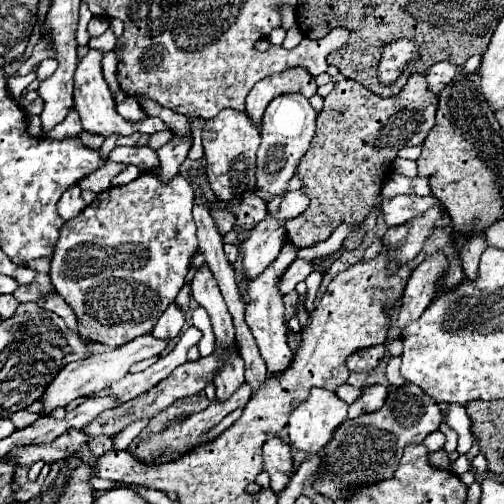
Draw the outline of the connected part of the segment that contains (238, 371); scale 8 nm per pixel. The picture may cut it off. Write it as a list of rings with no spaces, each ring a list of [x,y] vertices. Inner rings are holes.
[[[232,351],[232,355],[226,357],[224,367],[220,369],[220,373],[214,379],[218,401],[228,401],[230,395],[236,389],[240,389],[242,383],[244,383],[244,361],[236,351]]]

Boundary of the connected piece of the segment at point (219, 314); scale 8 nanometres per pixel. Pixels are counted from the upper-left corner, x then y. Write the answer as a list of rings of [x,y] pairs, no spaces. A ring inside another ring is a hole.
[[[204,263],[200,269],[196,269],[196,275],[192,279],[192,297],[200,307],[204,307],[210,315],[214,335],[216,335],[216,347],[232,347],[234,345],[234,325],[232,315],[228,313],[228,307],[224,303],[224,297],[218,289],[218,283],[210,271],[210,267]]]

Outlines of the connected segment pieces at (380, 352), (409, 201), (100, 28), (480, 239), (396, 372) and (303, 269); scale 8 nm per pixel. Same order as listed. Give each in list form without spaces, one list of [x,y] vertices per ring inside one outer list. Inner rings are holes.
[[[384,345],[360,349],[360,353],[352,353],[352,357],[348,357],[346,365],[350,371],[372,371],[384,357],[384,351]]]
[[[398,195],[392,199],[384,199],[382,203],[382,213],[384,213],[384,221],[388,227],[394,225],[402,225],[410,219],[414,219],[416,215],[424,213],[426,209],[440,205],[440,201],[436,197],[416,197],[416,195]]]
[[[94,17],[94,19],[90,21],[90,25],[88,25],[88,33],[90,33],[92,37],[102,35],[106,29],[108,29],[108,19],[102,19],[102,17]]]
[[[482,233],[472,235],[462,247],[460,247],[460,261],[462,261],[462,271],[468,279],[476,279],[478,273],[478,259],[486,249],[486,241]]]
[[[390,357],[390,363],[388,363],[388,381],[394,387],[406,385],[406,379],[400,375],[400,357]]]
[[[296,259],[296,261],[286,269],[286,273],[282,275],[282,279],[280,279],[280,291],[282,291],[282,293],[294,291],[294,287],[312,273],[312,269],[314,269],[312,261]]]

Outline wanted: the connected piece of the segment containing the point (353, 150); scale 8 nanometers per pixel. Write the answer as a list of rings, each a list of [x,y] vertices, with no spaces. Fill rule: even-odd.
[[[412,75],[406,87],[390,99],[382,99],[352,79],[340,79],[324,99],[324,109],[316,121],[316,135],[298,175],[304,181],[302,191],[310,195],[310,207],[300,217],[286,223],[288,237],[296,247],[310,247],[326,241],[332,231],[346,223],[352,232],[342,248],[354,250],[364,236],[358,232],[368,213],[382,203],[380,189],[386,181],[396,153],[406,145],[422,145],[434,127],[438,99],[426,85],[424,75]]]

